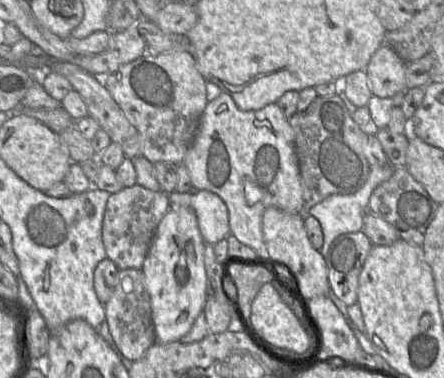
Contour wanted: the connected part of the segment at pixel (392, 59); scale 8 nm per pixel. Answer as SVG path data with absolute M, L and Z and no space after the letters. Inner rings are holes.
M381 45L365 68L372 95L391 98L406 91L406 62L388 45Z

